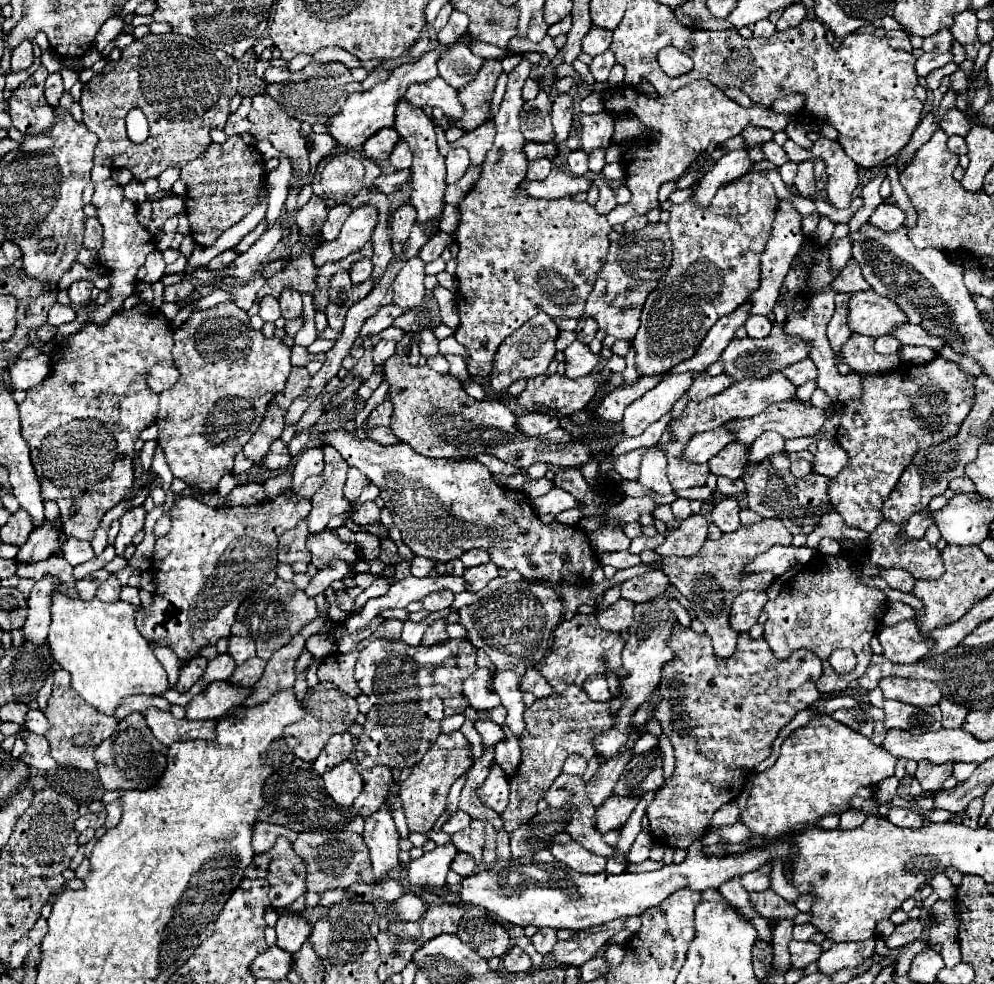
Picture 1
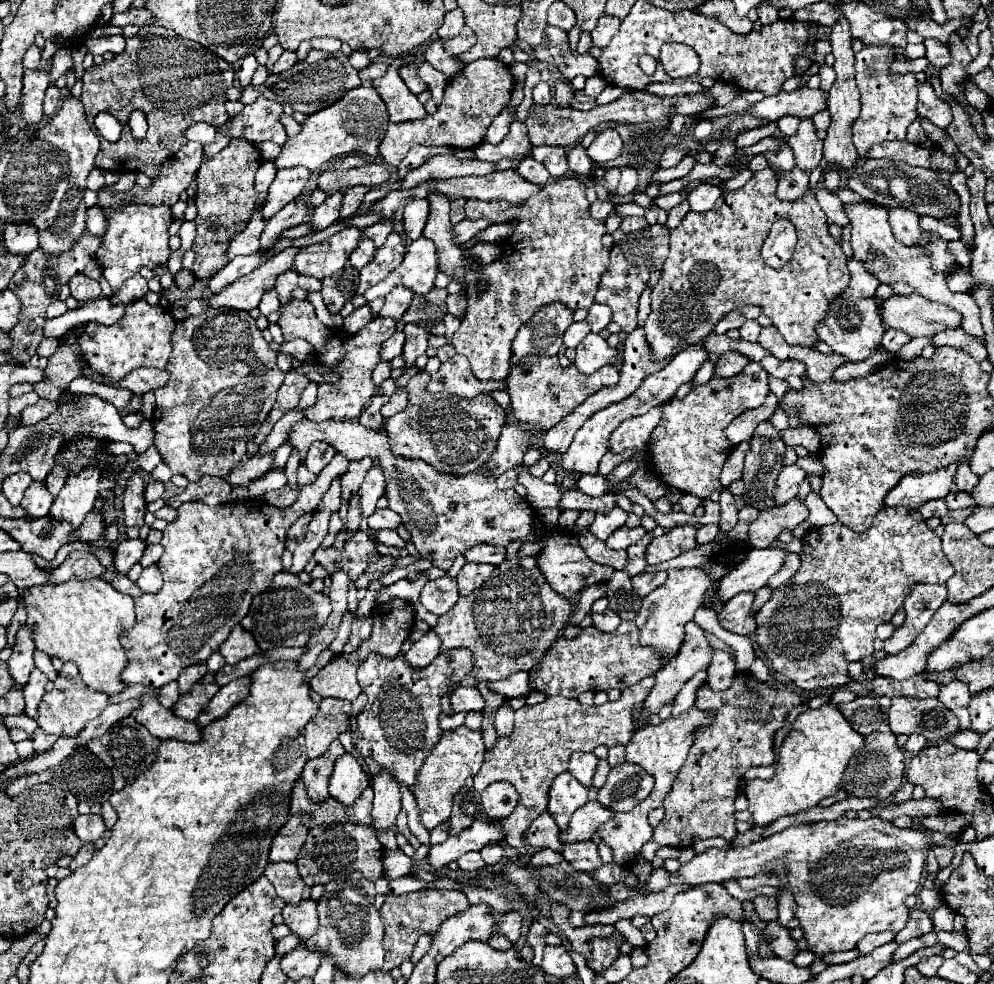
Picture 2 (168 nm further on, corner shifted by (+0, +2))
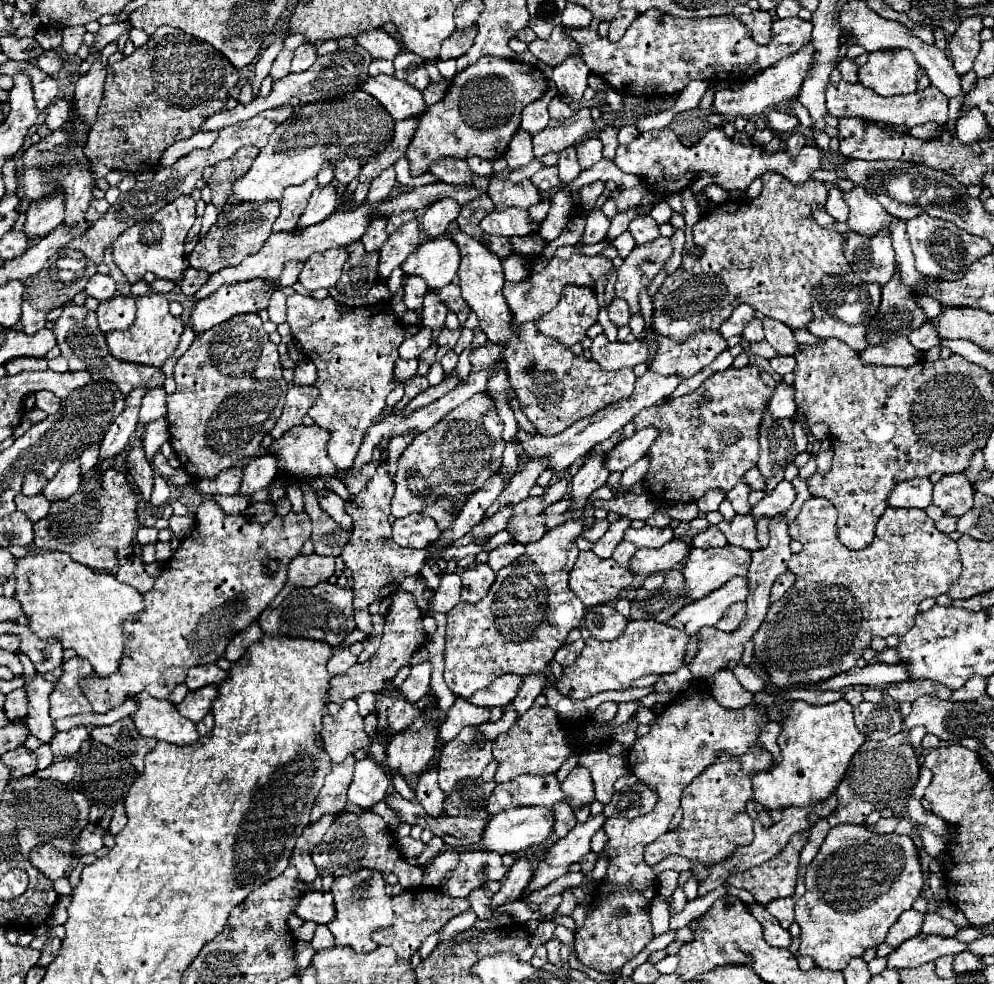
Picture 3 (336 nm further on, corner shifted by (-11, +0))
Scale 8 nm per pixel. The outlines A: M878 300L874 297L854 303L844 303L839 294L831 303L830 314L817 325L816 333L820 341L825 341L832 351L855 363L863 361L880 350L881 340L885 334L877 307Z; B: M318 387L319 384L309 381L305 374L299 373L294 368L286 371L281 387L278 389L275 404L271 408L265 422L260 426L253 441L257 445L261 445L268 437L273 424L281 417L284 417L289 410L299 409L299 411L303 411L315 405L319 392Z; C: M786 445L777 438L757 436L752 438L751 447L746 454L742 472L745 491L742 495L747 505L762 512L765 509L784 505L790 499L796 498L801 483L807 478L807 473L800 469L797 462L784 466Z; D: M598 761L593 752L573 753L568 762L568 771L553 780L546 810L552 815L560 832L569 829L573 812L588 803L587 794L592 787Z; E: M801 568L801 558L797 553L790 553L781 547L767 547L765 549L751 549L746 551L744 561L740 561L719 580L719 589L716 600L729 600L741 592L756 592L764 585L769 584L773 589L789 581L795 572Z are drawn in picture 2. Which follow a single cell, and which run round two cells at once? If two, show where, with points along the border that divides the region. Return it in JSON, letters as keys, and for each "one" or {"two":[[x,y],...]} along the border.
{"A":"one","B":{"two":[[309,381],[300,393],[296,408]]},"C":{"two":[[783,465],[778,473],[776,490],[773,494],[776,505]]},"D":{"two":[[568,772],[578,780],[588,788]]},"E":{"two":[[789,552],[781,566],[768,579],[768,583]]}}

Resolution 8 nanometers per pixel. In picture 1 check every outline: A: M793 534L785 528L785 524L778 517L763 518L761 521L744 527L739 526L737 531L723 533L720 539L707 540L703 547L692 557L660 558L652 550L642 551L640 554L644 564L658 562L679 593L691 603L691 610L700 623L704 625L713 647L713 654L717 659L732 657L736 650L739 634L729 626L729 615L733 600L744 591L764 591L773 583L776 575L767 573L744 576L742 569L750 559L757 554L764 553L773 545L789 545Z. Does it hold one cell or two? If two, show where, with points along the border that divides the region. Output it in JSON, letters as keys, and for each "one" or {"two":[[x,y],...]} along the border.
{"A":"one"}

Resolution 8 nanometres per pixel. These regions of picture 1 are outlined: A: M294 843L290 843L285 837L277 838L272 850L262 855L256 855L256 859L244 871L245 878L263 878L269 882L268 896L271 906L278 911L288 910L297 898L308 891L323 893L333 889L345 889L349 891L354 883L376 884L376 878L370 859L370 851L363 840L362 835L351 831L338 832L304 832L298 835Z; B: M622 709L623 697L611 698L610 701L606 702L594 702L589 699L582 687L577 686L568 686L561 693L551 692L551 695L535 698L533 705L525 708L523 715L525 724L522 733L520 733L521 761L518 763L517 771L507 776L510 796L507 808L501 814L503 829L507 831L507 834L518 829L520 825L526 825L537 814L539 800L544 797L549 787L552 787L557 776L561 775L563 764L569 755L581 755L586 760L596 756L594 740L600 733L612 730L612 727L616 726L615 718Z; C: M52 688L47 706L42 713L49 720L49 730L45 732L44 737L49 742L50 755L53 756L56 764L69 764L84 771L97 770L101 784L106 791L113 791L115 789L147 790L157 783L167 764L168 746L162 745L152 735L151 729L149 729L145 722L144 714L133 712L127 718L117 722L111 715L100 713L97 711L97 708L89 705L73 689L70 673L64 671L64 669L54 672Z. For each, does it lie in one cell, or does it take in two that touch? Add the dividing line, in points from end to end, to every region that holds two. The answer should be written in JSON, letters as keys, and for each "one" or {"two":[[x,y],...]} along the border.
{"A":{"two":[[292,844],[292,849],[305,866],[305,887],[307,891]]},"B":"one","C":{"two":[[118,722],[115,730],[92,753],[96,769]]}}

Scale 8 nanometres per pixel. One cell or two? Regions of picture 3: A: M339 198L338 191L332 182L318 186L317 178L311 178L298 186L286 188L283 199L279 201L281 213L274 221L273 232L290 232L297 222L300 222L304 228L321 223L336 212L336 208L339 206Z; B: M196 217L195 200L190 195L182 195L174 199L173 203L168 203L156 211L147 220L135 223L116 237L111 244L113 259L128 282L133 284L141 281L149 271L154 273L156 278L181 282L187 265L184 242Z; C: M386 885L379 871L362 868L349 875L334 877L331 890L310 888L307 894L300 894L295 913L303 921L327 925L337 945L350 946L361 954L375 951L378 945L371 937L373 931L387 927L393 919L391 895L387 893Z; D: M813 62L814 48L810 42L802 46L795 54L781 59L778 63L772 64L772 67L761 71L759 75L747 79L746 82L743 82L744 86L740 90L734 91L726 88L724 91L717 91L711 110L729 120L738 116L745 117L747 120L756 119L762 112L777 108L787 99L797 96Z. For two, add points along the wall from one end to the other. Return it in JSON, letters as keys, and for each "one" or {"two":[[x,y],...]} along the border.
{"A":{"two":[[317,185],[299,215],[299,221]]},"B":"one","C":{"two":[[331,890],[335,914],[327,924]]},"D":"one"}

